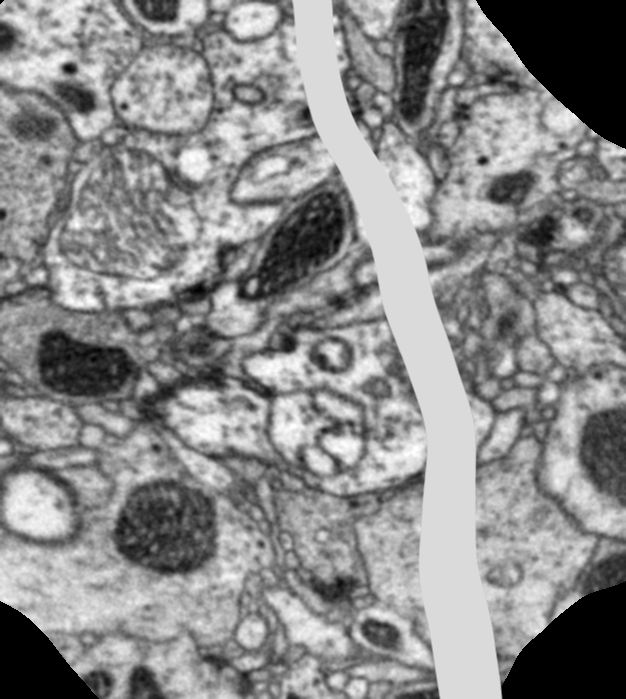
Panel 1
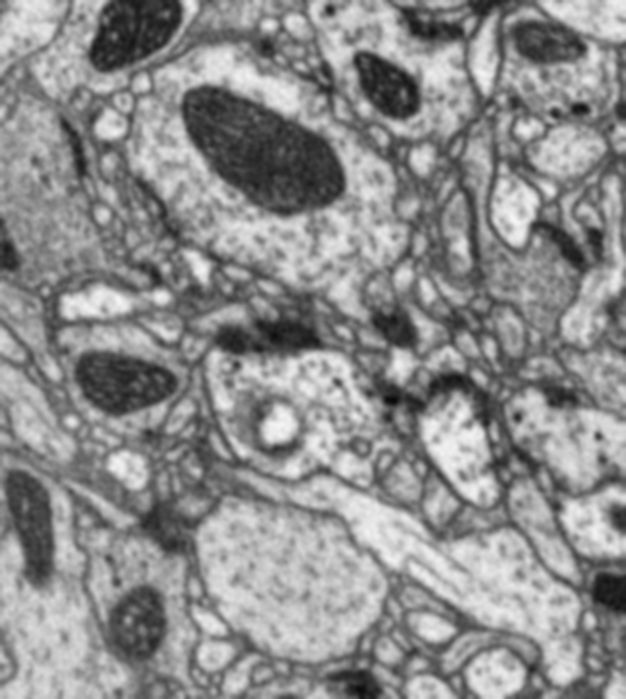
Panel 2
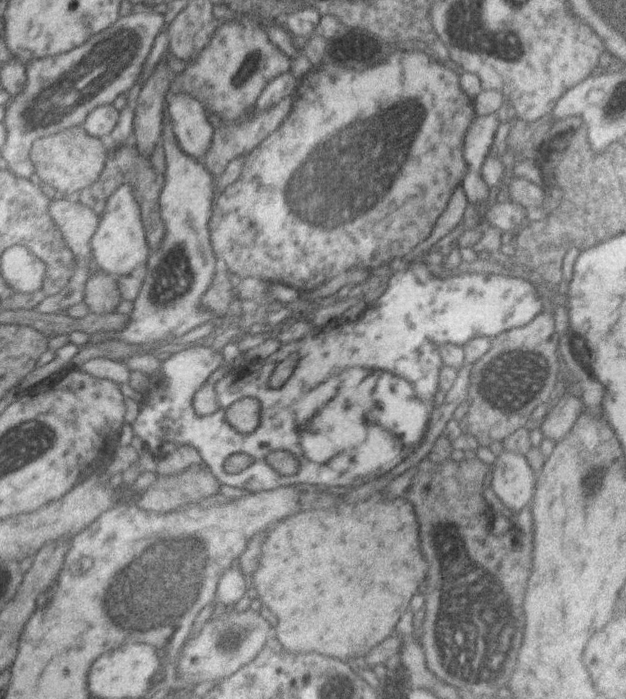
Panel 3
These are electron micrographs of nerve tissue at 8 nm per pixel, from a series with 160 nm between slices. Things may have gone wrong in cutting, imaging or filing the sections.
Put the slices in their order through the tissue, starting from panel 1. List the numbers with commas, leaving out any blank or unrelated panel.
1, 3, 2

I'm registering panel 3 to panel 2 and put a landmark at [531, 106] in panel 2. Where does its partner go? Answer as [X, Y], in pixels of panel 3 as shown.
[103, 111]

